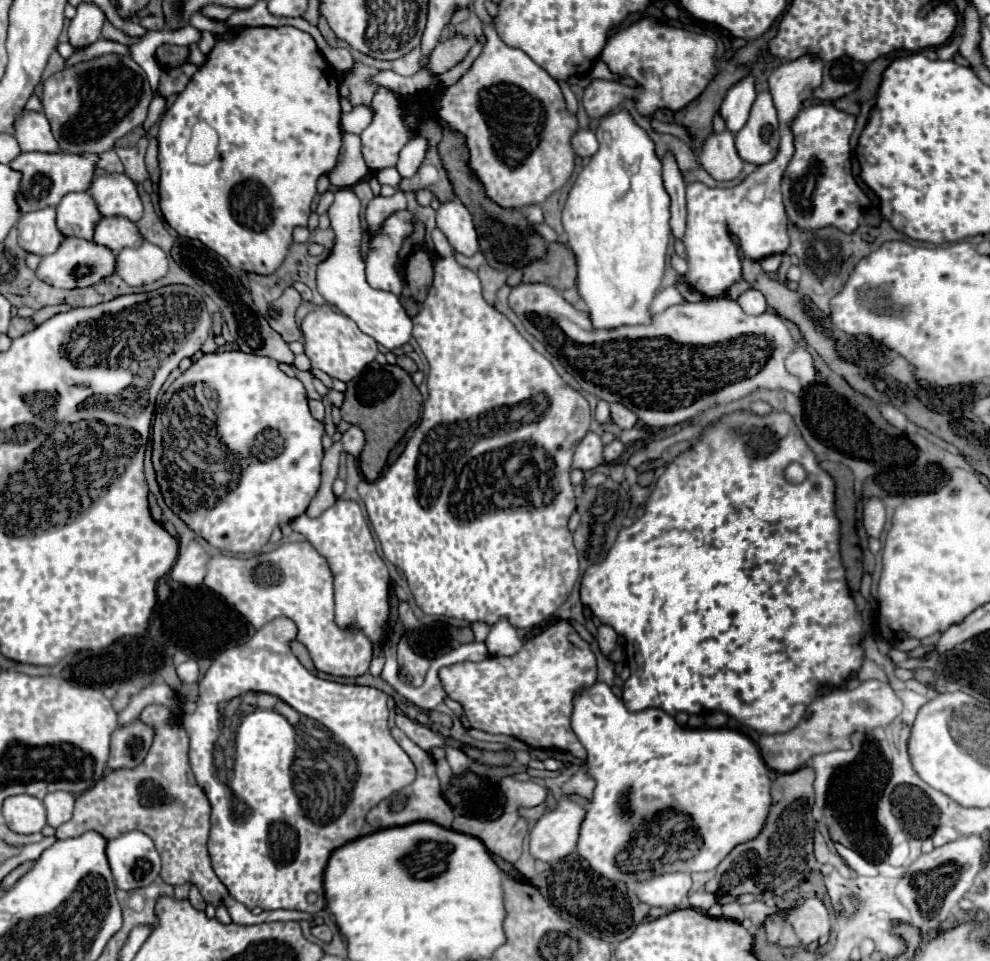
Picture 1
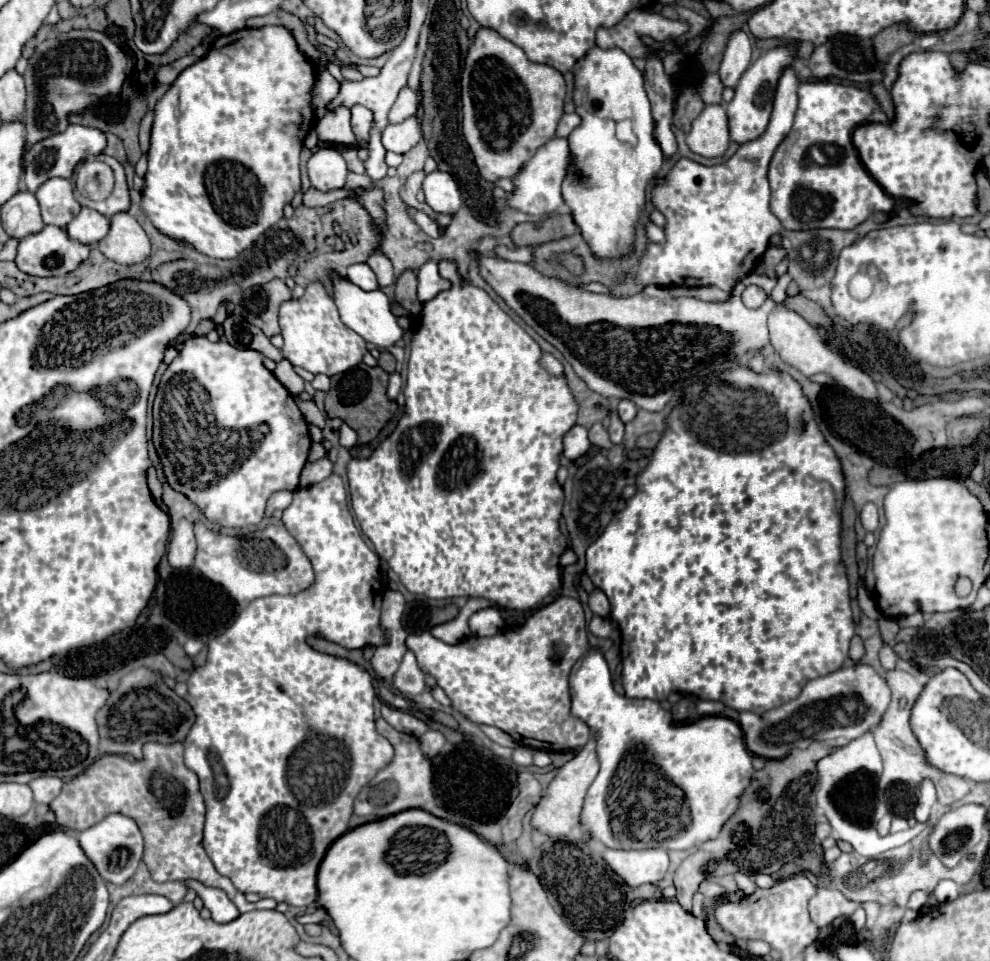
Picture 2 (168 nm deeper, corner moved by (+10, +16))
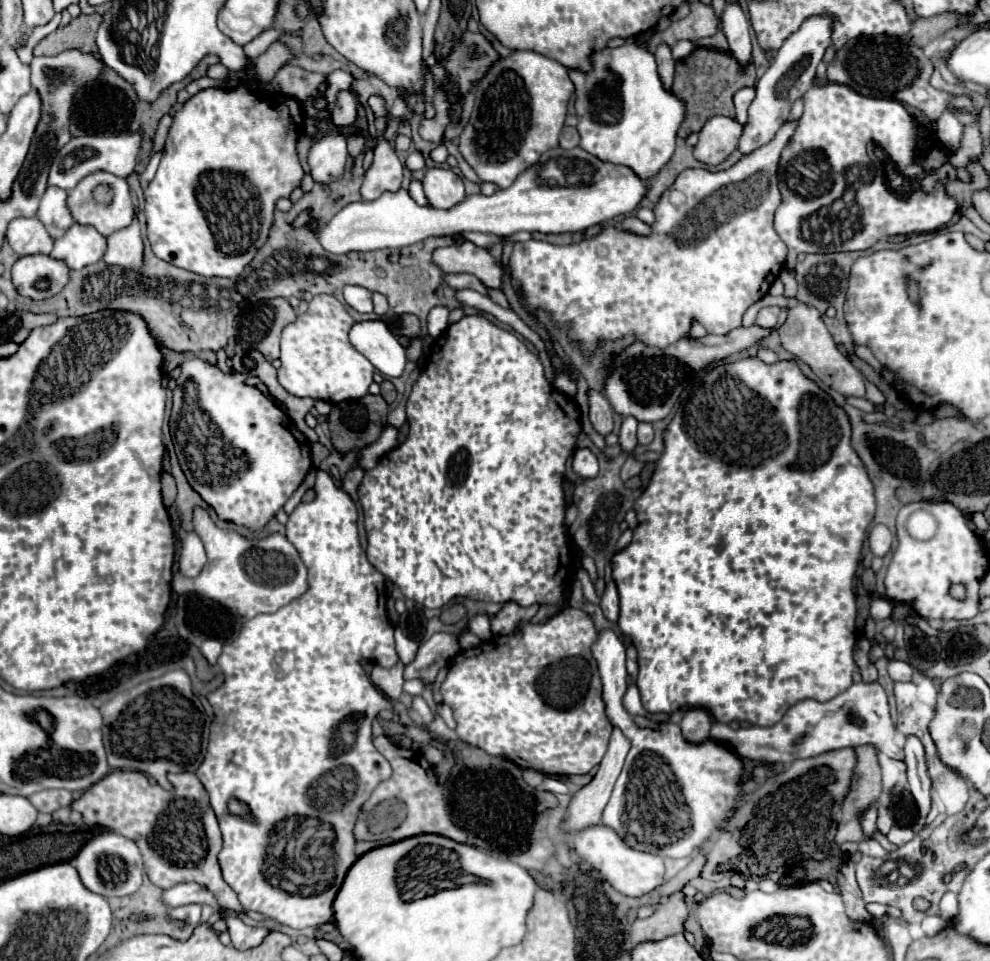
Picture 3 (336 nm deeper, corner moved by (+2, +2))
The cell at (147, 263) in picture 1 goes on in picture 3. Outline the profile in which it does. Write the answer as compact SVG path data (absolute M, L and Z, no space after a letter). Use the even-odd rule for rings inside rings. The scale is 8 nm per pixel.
M138 220L108 236L108 250L104 254L104 262L130 270L136 270L144 264L144 242Z

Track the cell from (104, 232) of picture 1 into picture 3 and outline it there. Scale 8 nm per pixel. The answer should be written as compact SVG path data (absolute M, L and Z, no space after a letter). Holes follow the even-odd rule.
M72 224L70 230L54 242L52 258L64 260L70 270L80 270L88 264L96 264L108 248L106 236L102 236L92 226Z

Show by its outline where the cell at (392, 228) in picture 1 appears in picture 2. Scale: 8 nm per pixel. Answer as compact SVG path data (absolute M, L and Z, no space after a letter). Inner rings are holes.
M352 264L352 266L348 266L346 278L348 278L352 284L356 284L358 288L366 290L366 292L378 288L376 276L374 276L374 272L368 268L368 264Z

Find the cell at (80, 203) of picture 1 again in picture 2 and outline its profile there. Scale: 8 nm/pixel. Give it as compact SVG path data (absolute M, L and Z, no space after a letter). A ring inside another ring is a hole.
M48 178L36 190L36 200L40 204L42 220L60 228L64 228L72 220L72 216L80 212L80 204L72 194L72 184L66 178Z

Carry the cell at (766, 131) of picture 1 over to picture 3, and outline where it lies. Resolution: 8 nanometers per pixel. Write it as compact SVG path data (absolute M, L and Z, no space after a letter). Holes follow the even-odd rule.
M812 16L800 26L798 32L790 34L788 40L784 42L784 46L776 52L774 62L770 64L766 74L754 86L756 98L752 100L752 104L748 108L748 122L744 126L740 146L738 146L738 150L742 154L750 154L756 148L768 144L774 138L774 134L778 132L778 128L786 122L792 102L796 98L800 98L812 86L816 66L820 64L824 50L830 46L830 30L832 30L830 16Z

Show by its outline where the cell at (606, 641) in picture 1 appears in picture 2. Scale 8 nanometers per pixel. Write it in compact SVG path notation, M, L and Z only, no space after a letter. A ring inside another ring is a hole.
M594 588L594 592L590 594L590 600L588 600L588 606L594 614L598 614L602 618L610 616L610 602L608 602L606 594L600 588Z

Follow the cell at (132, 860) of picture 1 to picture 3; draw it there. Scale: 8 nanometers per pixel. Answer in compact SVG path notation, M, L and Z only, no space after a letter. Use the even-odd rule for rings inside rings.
M102 832L92 838L76 856L76 868L82 884L106 898L112 896L130 896L138 892L144 878L144 862L140 858L140 848L134 840L124 838L114 832Z

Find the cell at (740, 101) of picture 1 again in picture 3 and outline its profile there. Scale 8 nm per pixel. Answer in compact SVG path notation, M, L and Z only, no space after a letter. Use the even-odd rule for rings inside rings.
M726 4L722 24L724 24L724 34L728 38L728 44L730 44L730 54L736 58L736 62L740 62L740 66L752 64L750 30L748 30L748 22L742 8L736 4Z

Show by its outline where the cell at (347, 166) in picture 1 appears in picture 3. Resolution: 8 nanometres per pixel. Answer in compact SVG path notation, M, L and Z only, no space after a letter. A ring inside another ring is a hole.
M340 92L332 114L332 122L336 122L336 126L340 128L348 128L356 124L356 114L358 114L358 106L354 96L350 92Z

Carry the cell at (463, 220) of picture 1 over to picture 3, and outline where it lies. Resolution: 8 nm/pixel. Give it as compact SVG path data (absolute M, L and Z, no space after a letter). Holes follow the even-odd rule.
M430 168L422 180L422 186L428 202L440 210L450 210L452 206L456 206L456 202L464 200L462 178L458 178L450 170Z

